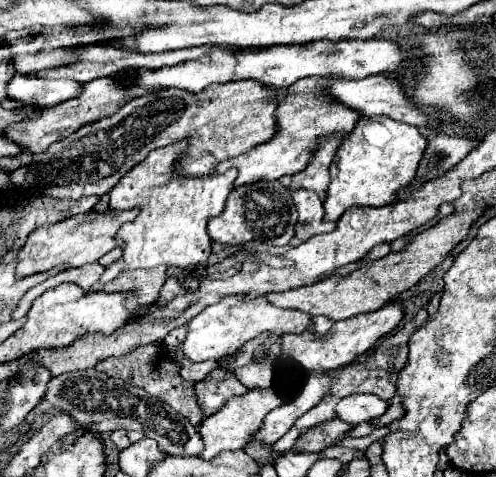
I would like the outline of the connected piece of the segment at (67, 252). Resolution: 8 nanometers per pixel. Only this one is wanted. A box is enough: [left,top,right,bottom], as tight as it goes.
[16,210,138,278]

